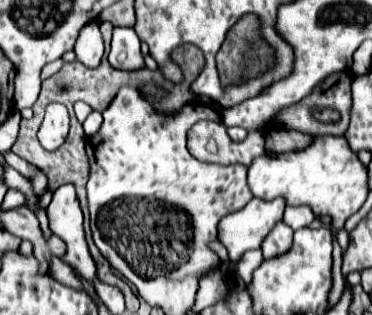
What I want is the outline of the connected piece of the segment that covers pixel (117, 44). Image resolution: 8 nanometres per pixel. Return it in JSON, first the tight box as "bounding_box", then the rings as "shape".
{"bounding_box":[108,27,144,71],"shape":[[[114,27],[112,49],[110,49],[108,61],[116,69],[126,69],[126,71],[144,67],[144,57],[140,53],[140,41],[132,27]]]}

